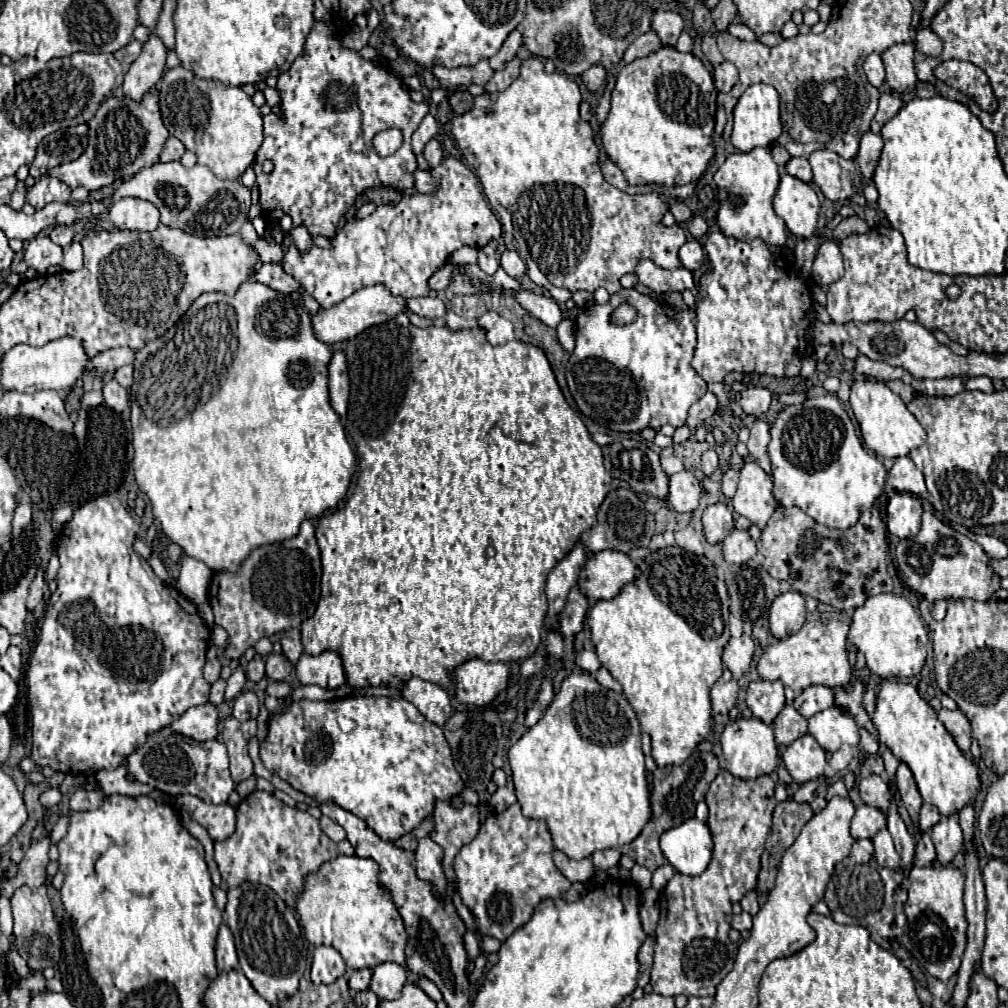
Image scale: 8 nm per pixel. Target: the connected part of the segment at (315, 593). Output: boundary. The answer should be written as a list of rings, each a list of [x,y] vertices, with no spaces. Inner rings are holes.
[[[310,520],[300,524],[298,536],[280,544],[274,542],[254,548],[238,572],[214,572],[208,602],[214,608],[216,624],[228,632],[224,656],[228,660],[240,660],[240,656],[262,636],[270,638],[286,628],[300,628],[304,618],[314,614],[320,600],[320,576],[320,550]]]

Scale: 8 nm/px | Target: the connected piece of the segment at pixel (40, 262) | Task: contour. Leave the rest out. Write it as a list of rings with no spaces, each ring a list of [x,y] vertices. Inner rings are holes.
[[[38,234],[24,246],[24,262],[44,274],[50,266],[62,262],[62,248],[56,246],[46,234]]]

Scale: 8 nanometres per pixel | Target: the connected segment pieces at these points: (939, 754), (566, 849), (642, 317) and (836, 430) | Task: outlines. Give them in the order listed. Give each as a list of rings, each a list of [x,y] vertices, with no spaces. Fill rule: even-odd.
[[[882,678],[878,684],[872,722],[878,732],[878,742],[888,746],[900,762],[908,764],[922,800],[936,806],[942,816],[958,812],[964,804],[976,798],[980,788],[976,764],[958,750],[936,710],[918,694],[914,684]]]
[[[572,672],[564,682],[558,694],[554,696],[552,704],[544,710],[542,718],[538,720],[536,726],[532,726],[508,752],[508,762],[512,768],[512,780],[516,786],[516,798],[522,806],[522,814],[526,818],[540,818],[548,824],[548,830],[552,834],[552,842],[558,850],[562,850],[566,856],[580,860],[580,858],[590,858],[592,852],[596,850],[606,850],[606,848],[618,848],[624,844],[630,844],[646,826],[650,820],[650,802],[648,802],[648,784],[646,784],[646,766],[644,766],[644,752],[640,748],[640,724],[638,718],[628,704],[624,694],[616,694],[604,686],[600,686],[596,680],[590,678],[588,672]]]
[[[620,290],[606,304],[592,304],[580,310],[576,318],[576,348],[568,360],[568,388],[578,410],[614,432],[640,432],[642,428],[658,430],[662,424],[674,428],[684,426],[690,406],[708,392],[708,384],[690,366],[696,346],[696,312],[694,308],[674,310],[666,302],[658,302],[636,290]],[[620,304],[630,304],[638,312],[632,324],[612,322],[612,314]]]
[[[834,394],[786,406],[770,434],[774,494],[782,506],[798,506],[822,526],[848,530],[882,494],[886,468],[878,456],[864,450],[850,416]]]

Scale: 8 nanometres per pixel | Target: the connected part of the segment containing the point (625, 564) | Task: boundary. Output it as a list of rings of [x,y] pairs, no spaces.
[[[602,550],[586,560],[578,574],[578,588],[580,592],[594,602],[614,598],[620,588],[632,582],[640,570],[636,564],[616,550]]]

